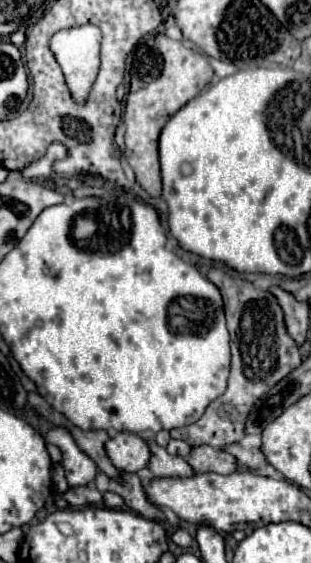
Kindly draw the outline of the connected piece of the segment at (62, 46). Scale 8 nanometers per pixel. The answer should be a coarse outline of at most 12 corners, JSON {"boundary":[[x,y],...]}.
{"boundary":[[82,25],[54,35],[50,49],[78,103],[100,67],[102,33]]}

